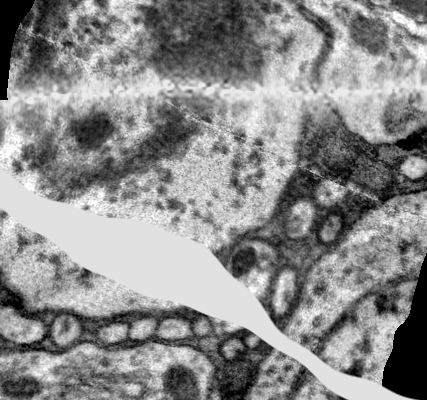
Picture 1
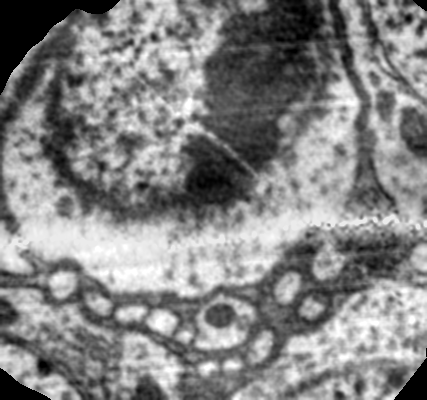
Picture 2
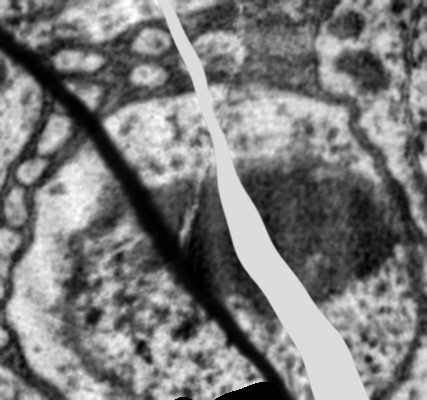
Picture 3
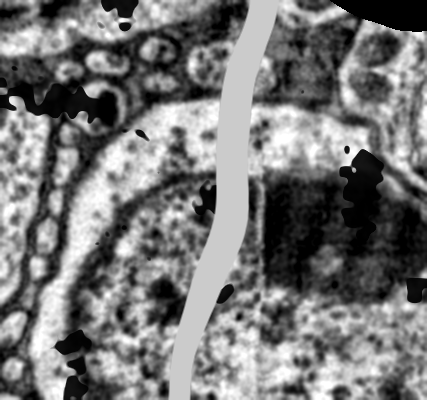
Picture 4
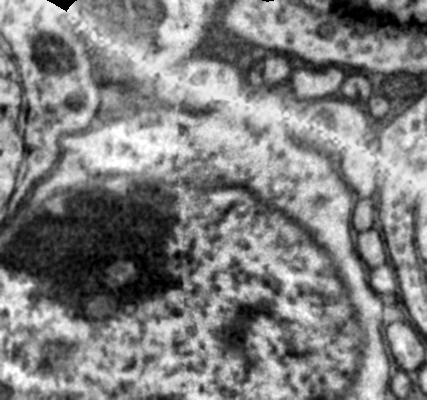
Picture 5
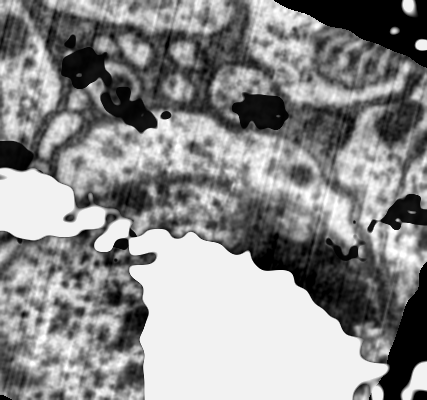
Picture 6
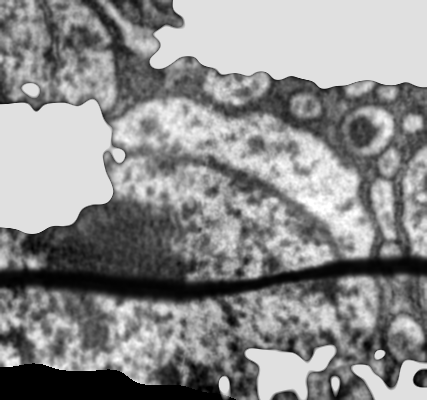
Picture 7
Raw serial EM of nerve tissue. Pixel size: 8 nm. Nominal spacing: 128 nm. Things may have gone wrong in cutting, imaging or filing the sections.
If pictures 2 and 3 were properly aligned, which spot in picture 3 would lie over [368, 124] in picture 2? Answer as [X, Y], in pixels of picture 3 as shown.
[349, 122]

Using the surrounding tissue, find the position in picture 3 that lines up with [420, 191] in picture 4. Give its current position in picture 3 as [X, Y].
[399, 170]

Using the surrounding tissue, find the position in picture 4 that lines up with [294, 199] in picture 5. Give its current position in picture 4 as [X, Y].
[121, 185]

